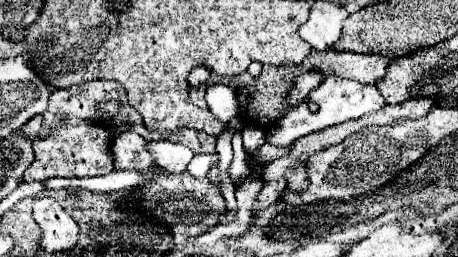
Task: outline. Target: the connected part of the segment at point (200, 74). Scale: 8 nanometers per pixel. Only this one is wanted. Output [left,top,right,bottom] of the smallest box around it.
[188,66,210,84]

